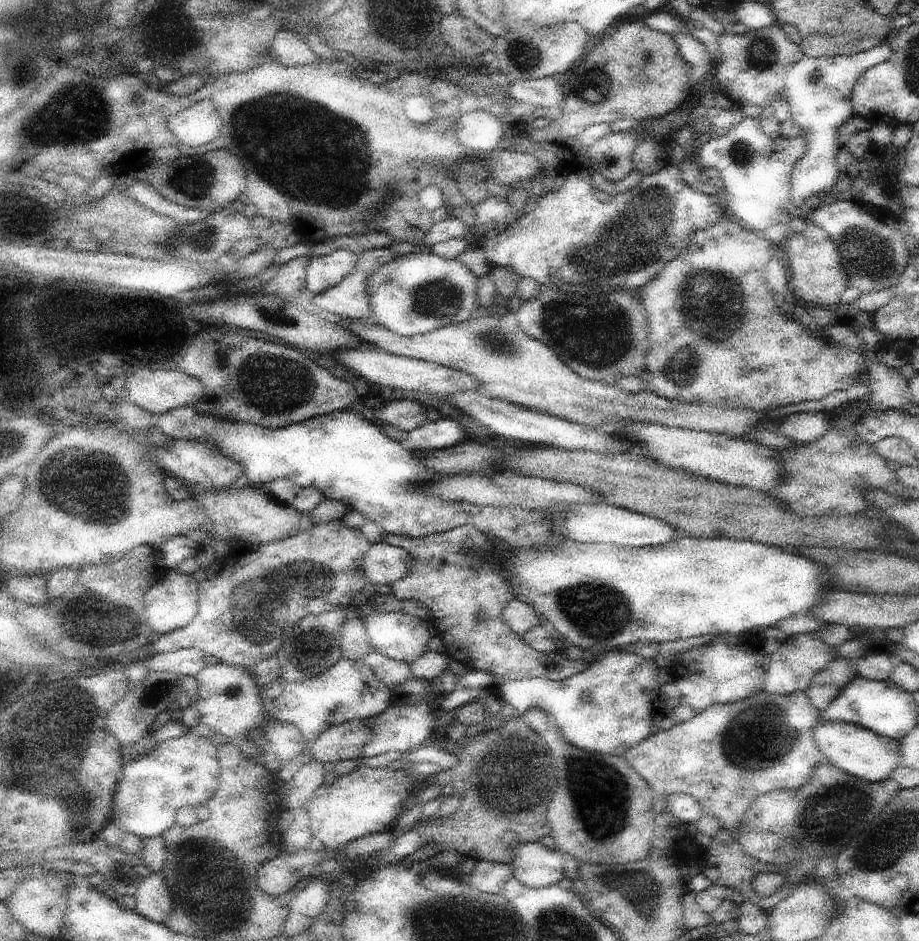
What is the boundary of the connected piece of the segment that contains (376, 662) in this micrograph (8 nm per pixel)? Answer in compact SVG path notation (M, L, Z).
M376 651L370 652L364 658L364 662L374 670L376 678L388 688L390 693L394 692L394 686L412 680L413 674L406 662L398 662L398 660L388 658Z

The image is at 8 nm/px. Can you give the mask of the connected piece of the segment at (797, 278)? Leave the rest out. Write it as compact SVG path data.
M808 219L803 232L791 231L783 243L789 258L787 263L790 272L792 272L794 294L798 298L802 298L804 302L814 304L814 306L822 306L822 308L838 304L842 294L848 288L850 274L846 272L846 266L842 264L842 256L840 256L838 246L834 244L826 230L816 226Z

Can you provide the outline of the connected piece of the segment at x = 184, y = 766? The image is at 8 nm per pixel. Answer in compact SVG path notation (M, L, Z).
M196 728L178 737L158 742L150 752L124 765L121 782L118 783L114 802L116 808L111 819L120 830L140 838L163 836L177 822L178 810L184 806L200 806L208 803L221 780L219 744L198 736Z

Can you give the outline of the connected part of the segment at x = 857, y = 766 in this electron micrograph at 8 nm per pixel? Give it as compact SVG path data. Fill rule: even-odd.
M822 719L814 728L814 740L832 765L871 783L888 780L898 768L898 760L902 754L899 740L876 734L849 722L828 722Z

